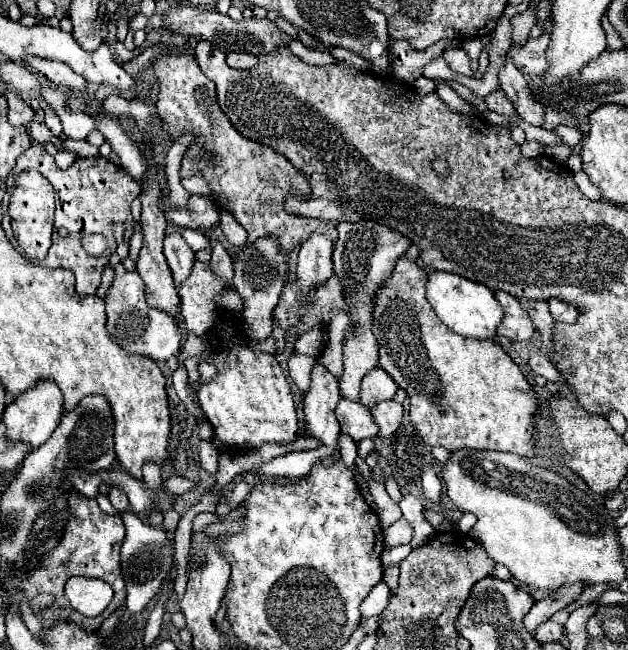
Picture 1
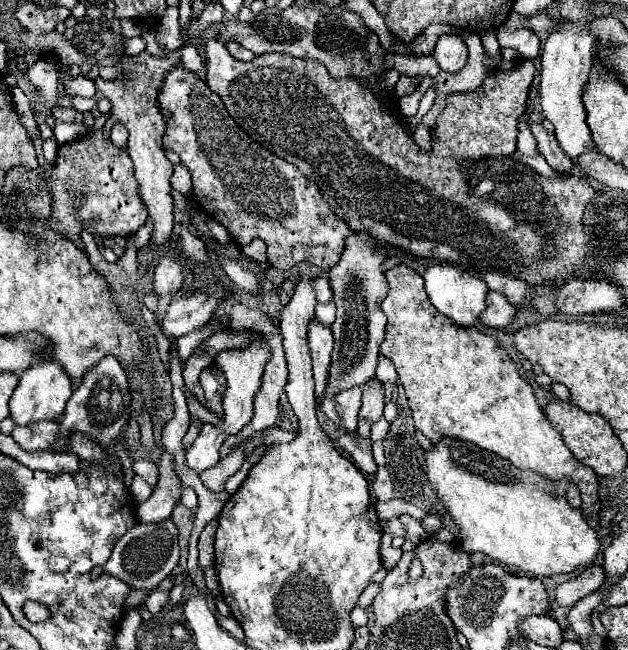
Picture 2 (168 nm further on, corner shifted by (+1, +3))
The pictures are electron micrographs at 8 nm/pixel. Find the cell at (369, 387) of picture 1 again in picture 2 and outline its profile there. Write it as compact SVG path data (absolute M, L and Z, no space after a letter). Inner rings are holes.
M362 387L340 391L336 395L336 411L340 413L342 425L346 427L346 431L352 437L358 437L358 433L356 433L356 417L358 417L360 405L362 405Z

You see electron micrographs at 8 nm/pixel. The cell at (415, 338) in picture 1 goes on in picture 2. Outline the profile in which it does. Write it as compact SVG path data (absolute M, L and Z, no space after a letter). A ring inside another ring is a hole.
M406 265L392 267L386 271L386 279L390 283L390 293L382 301L382 311L388 317L388 323L386 323L386 339L380 345L380 355L388 357L398 371L400 383L406 391L412 409L416 431L420 431L433 444L438 443L438 439L442 437L470 441L486 451L510 459L510 463L520 469L532 469L536 473L542 473L544 477L550 479L554 477L556 481L570 479L570 483L574 483L582 493L582 509L592 517L590 525L598 527L600 501L598 501L598 479L594 471L582 465L578 459L574 459L560 431L554 425L550 425L548 417L538 405L532 385L520 377L516 363L510 359L506 349L500 347L492 335L486 335L476 327L464 329L452 325L448 317L438 313L434 305L428 301L428 295L424 291L424 279L414 269Z

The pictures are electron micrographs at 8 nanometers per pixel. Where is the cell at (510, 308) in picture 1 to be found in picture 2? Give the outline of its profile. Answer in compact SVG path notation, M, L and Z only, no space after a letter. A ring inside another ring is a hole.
M488 291L486 303L488 303L486 311L480 315L482 325L492 327L492 329L502 329L516 319L518 311L516 311L514 305L510 305L506 301L506 295L502 295L498 291Z

